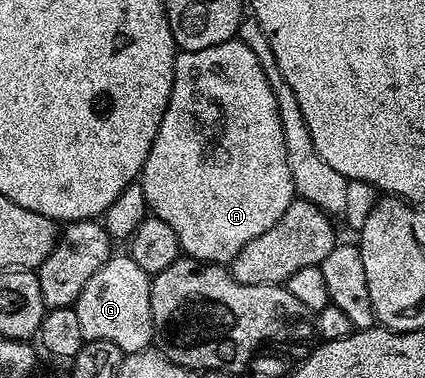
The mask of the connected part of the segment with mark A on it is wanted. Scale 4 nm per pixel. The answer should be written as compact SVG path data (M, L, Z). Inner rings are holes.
M239 40L212 44L212 48L199 50L183 50L174 56L174 79L172 92L168 100L168 108L160 120L160 128L156 132L156 140L148 152L148 160L144 160L140 175L142 191L146 197L146 205L153 217L164 220L172 232L176 232L176 240L180 240L182 254L187 259L195 258L198 264L229 264L256 236L268 232L288 212L288 208L296 200L292 172L288 172L288 152L284 152L284 128L280 124L280 112L276 104L276 96L272 96L272 88L268 84L268 76L264 76L264 68L260 68L260 60L247 44Z

